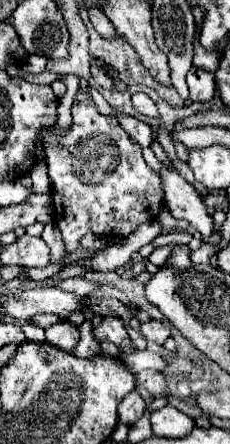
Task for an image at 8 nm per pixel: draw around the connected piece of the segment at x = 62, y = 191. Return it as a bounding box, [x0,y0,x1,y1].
[46,92,164,252]

